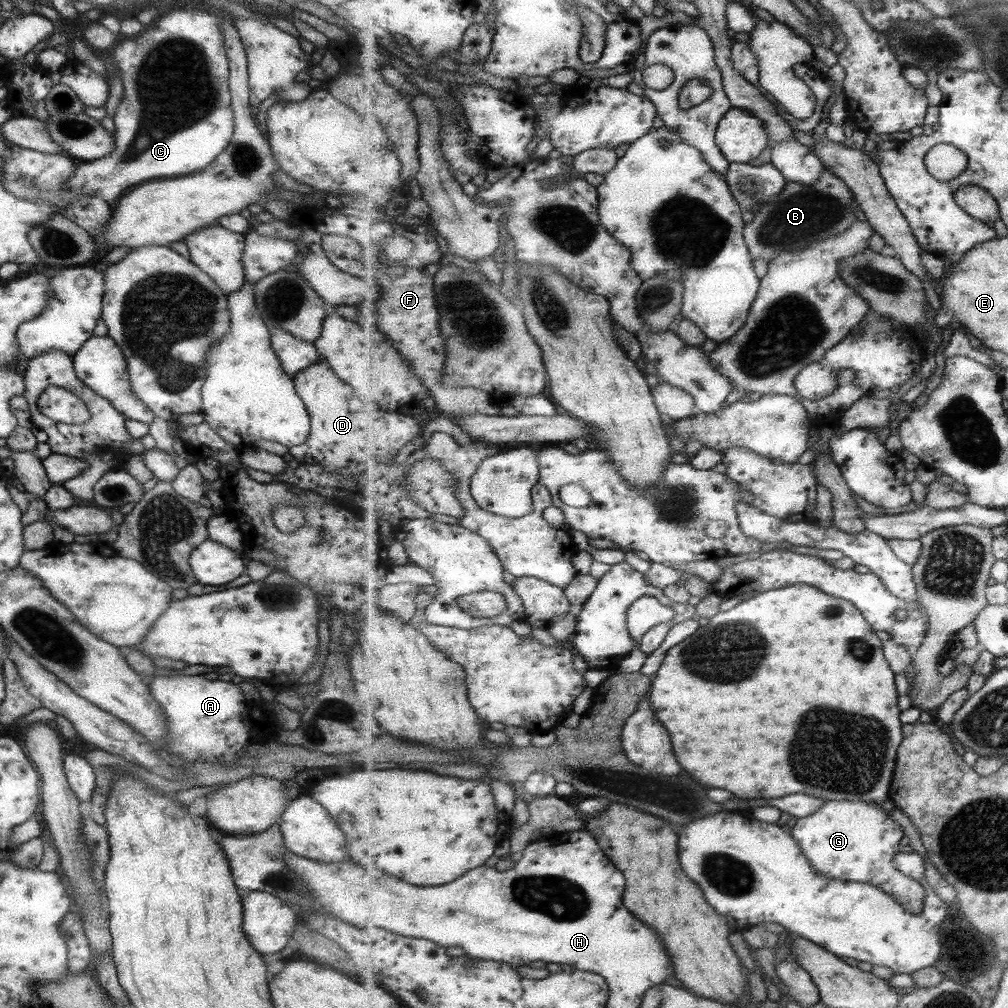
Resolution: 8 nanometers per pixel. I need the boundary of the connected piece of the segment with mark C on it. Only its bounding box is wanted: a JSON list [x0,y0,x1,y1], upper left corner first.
[58,6,234,205]

